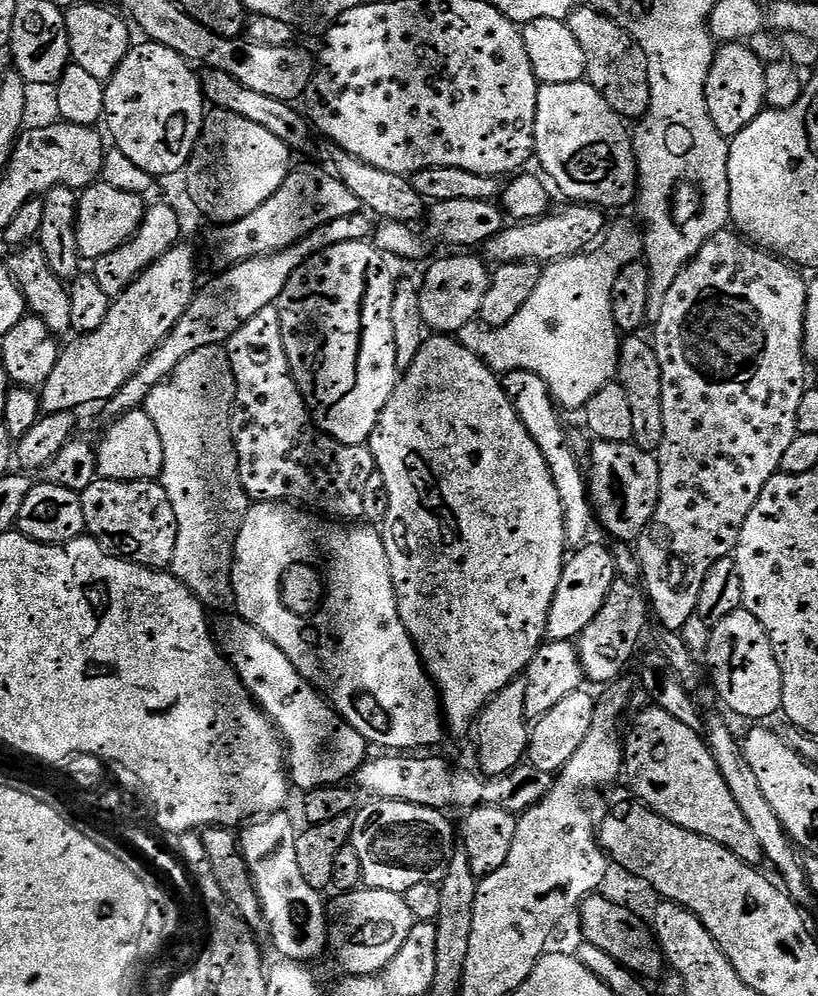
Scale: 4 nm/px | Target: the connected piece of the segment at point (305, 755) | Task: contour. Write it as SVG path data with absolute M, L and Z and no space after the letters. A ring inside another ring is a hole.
M238 616L224 621L219 628L217 626L216 638L245 688L252 693L253 700L276 725L286 745L291 783L303 790L311 790L339 785L347 781L344 780L347 776L348 779L355 777L369 755L368 741L340 719L336 709L312 681L304 678L285 652L270 637L262 634L262 630Z

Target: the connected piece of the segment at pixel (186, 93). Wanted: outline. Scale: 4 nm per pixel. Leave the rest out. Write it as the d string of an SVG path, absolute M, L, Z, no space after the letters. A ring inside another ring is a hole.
M151 42L137 43L135 46L129 48L128 54L112 79L107 81L104 90L104 116L106 117L106 124L108 120L108 128L112 131L112 136L116 139L116 148L137 168L140 172L145 172L148 176L172 176L175 172L180 172L192 160L192 155L196 152L196 143L200 140L200 131L204 128L204 108L206 109L206 101L204 99L204 86L201 77L198 75L197 69L193 67L187 60L183 60L181 56L174 50L170 50L161 44L154 44Z

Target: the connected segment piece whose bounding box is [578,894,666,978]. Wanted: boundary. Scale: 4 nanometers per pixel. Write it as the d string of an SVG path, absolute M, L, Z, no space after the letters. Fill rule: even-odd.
M593 894L584 899L578 909L580 928L584 931L583 939L589 944L598 946L598 950L606 950L610 958L618 958L632 972L641 978L656 976L666 968L664 953L657 944L653 929L636 912L607 900L604 894Z

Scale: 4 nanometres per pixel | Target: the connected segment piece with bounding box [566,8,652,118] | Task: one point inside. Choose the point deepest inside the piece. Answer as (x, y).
(617, 65)

